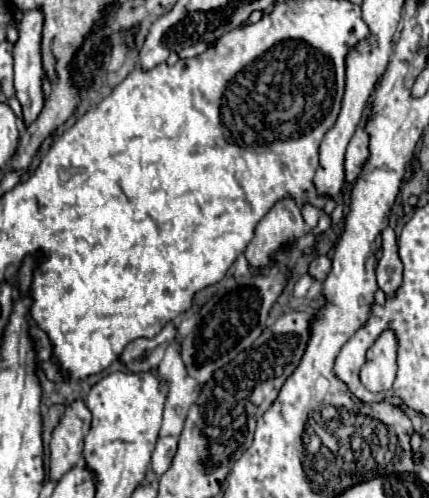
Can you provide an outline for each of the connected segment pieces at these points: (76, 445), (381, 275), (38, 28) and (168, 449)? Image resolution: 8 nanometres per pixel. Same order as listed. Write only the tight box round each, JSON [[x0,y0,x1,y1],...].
[[50,400,92,482],[378,226,402,298],[14,10,44,126],[152,436,178,476]]

